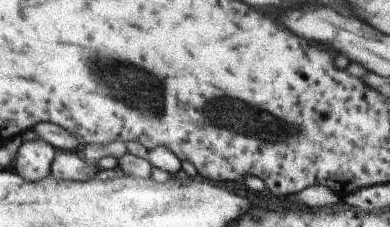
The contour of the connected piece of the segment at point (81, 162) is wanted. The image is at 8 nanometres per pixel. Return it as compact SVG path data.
M79 151L58 153L50 172L54 178L67 181L88 180L103 174L98 170L96 162L87 160Z

